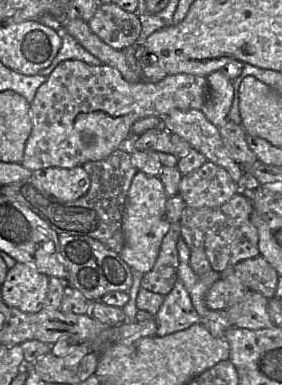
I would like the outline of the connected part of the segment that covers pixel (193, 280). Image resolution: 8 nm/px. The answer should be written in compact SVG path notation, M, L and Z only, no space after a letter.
M182 237L177 242L177 251L179 258L178 279L183 282L198 315L205 318L209 310L205 303L206 292L213 283L221 279L221 273L211 270L204 276L198 276L190 266L191 249Z

